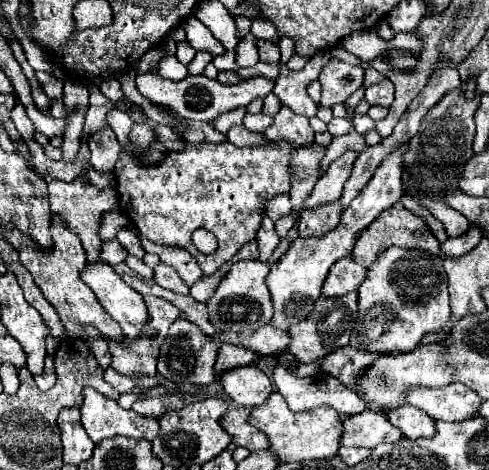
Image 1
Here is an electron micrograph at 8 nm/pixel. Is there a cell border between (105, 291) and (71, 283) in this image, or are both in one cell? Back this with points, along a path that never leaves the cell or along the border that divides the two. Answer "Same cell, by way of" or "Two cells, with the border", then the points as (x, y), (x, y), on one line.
Two cells, with the border (88, 263), (83, 273), (81, 273), (82, 280), (92, 289), (102, 308), (120, 325), (122, 332), (130, 339)

